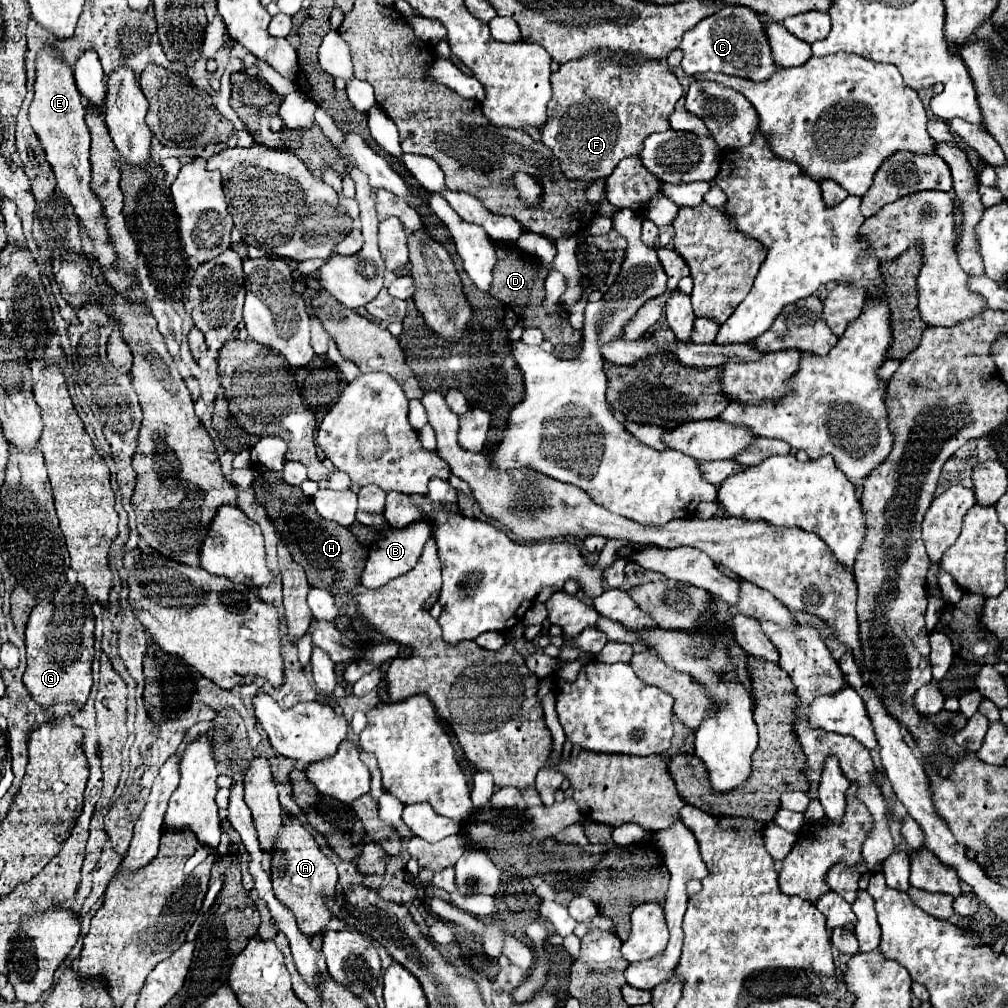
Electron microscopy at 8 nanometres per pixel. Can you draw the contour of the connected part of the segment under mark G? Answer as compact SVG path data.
M82 585L60 587L52 601L38 601L26 625L26 673L24 685L30 697L50 709L56 703L84 707L92 687L94 659L94 613L86 601Z

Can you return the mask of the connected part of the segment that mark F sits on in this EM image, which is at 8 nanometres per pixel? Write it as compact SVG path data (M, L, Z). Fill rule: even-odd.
M590 53L580 61L568 61L552 73L552 99L548 103L548 123L542 135L542 143L556 155L560 169L570 181L596 181L606 179L620 159L638 155L648 135L670 129L670 115L676 101L682 97L682 85L666 63L648 61L638 67L612 61L608 53Z

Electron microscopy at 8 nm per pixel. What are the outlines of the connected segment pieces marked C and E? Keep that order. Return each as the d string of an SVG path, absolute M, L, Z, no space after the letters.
M726 7L716 15L702 19L694 29L684 33L680 49L684 53L682 69L686 75L716 71L752 81L764 81L778 69L770 57L770 47L762 29L760 15L748 7Z
M44 47L36 59L34 99L32 99L30 115L28 115L32 129L36 131L40 143L46 151L46 159L56 173L58 189L74 205L74 213L80 219L80 225L86 229L86 235L94 245L92 255L98 259L104 279L108 281L108 285L114 287L116 293L126 295L130 301L146 303L146 295L140 289L138 277L128 277L126 273L122 273L120 269L114 267L116 253L114 253L110 239L106 235L106 219L102 215L102 205L96 199L96 195L90 191L90 161L88 161L90 133L88 133L88 127L84 123L84 115L86 115L86 107L80 99L80 91L76 89L72 69L66 67L64 63L60 63L58 53L54 49Z

